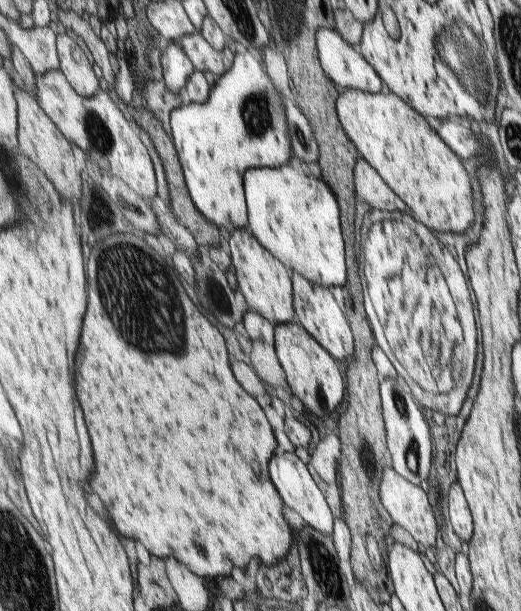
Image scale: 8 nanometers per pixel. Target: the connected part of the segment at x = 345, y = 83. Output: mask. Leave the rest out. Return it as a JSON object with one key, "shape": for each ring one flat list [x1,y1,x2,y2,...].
{"shape":[[320,28,317,33,318,54,326,74,340,90,356,88,364,92,383,92,385,84,376,68,336,30]]}

